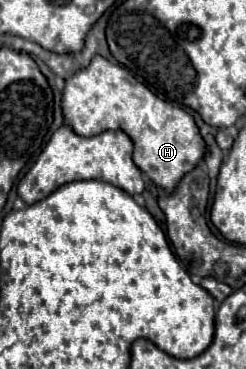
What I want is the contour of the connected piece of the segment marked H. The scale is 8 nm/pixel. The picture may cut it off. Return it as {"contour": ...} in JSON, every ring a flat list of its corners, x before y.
{"contour":[[96,55,88,69,78,71,66,81,62,91,64,117,82,137,92,137,108,129,122,129,134,141,134,163,160,189,172,193,180,179,190,173,208,153,194,117,156,97,128,69]]}

